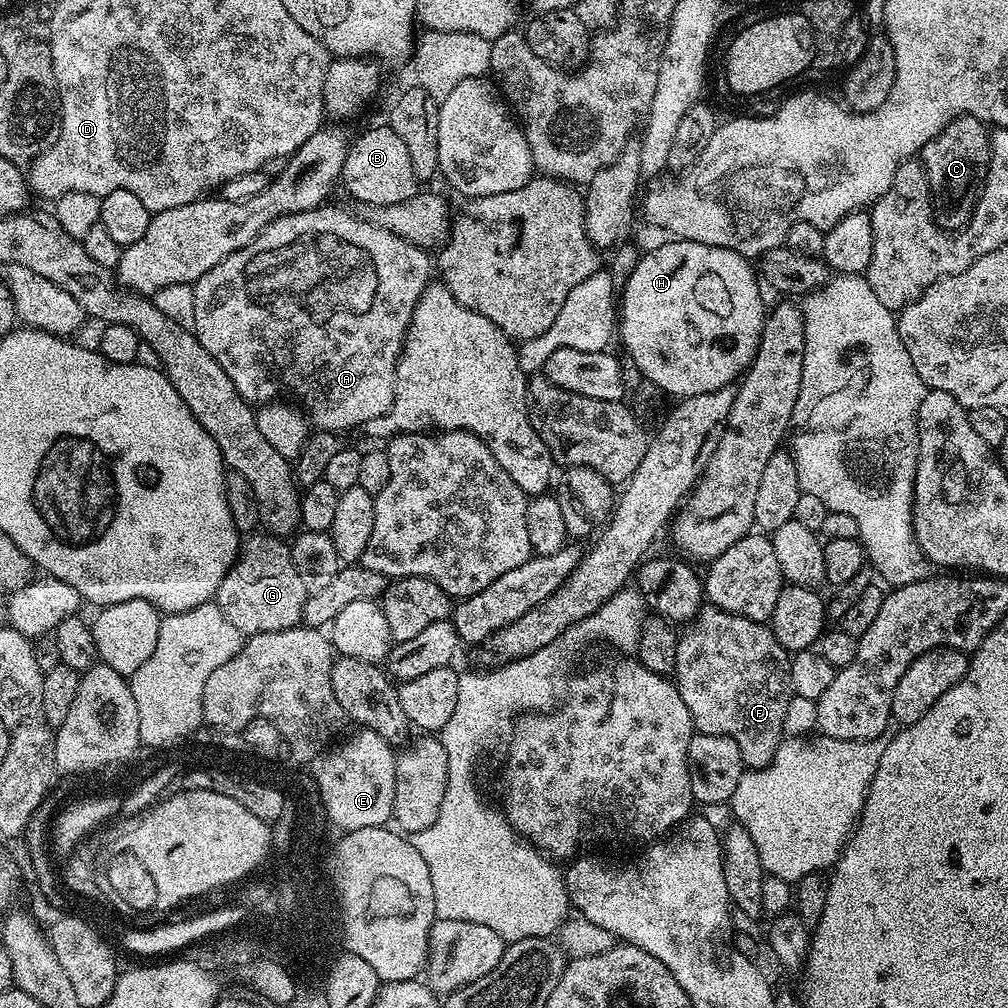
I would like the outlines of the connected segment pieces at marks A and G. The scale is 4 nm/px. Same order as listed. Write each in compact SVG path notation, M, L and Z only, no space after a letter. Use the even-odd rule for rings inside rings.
M321 206L321 207L319 207L319 208L311 208L311 210L310 210L310 211L309 211L309 212L296 212L296 213L295 213L295 214L294 214L294 215L292 215L292 216L282 216L282 217L280 217L280 219L278 219L278 220L276 220L276 221L275 221L275 222L273 222L273 223L272 223L272 224L269 224L269 225L268 225L268 228L267 228L267 230L265 230L265 232L260 232L260 233L259 233L259 234L258 234L258 238L254 238L254 239L253 239L253 240L251 240L251 242L249 242L249 244L247 244L247 245L246 245L246 246L245 246L245 248L243 248L243 249L242 249L242 250L238 250L238 251L237 251L237 252L235 252L235 253L234 253L234 254L230 254L230 255L229 255L229 256L227 256L227 257L226 257L226 258L225 258L225 259L224 259L224 260L223 260L223 261L222 261L222 262L218 262L218 266L214 266L214 270L210 270L210 271L209 271L209 272L207 272L207 273L206 273L206 274L202 274L202 278L198 278L198 279L197 279L197 280L196 280L196 281L194 281L194 287L193 287L193 290L192 290L192 293L193 293L193 294L194 294L194 322L193 322L193 323L192 323L192 328L193 328L193 329L194 329L194 335L195 335L195 338L196 338L196 341L198 341L198 343L199 343L199 344L200 344L200 345L201 345L201 346L203 346L203 347L204 347L204 349L205 349L205 350L206 350L206 354L210 354L210 358L214 358L214 359L215 359L215 360L216 360L216 361L217 361L217 362L218 362L218 366L222 366L222 370L226 370L226 378L230 378L230 382L234 382L234 386L235 386L235 387L236 387L236 389L237 389L237 390L238 390L238 394L242 394L242 398L243 398L243 399L244 399L244 400L247 400L247 401L248 401L248 403L249 403L249 404L251 404L251 405L253 405L253 406L260 406L260 405L263 405L263 404L264 404L264 403L267 403L267 402L272 402L272 401L275 401L275 400L276 400L276 399L277 399L277 397L279 397L279 396L276 396L276 395L278 395L278 394L279 394L279 392L280 392L280 388L279 388L279 386L278 386L278 385L276 385L276 384L281 384L281 386L282 386L282 387L284 387L284 388L288 388L288 392L289 392L289 394L290 394L290 395L292 395L292 396L297 396L297 398L298 398L298 399L300 399L300 400L301 400L301 402L300 402L300 401L299 401L299 403L300 403L300 404L301 404L301 405L303 405L303 407L304 407L304 408L305 408L305 409L307 409L307 412L306 412L306 416L307 416L307 419L308 419L308 420L309 420L309 421L311 421L311 423L312 423L312 424L313 424L313 425L315 425L315 427L316 427L316 428L317 428L317 429L319 429L319 431L322 431L322 432L337 432L337 433L341 433L341 434L344 434L344 433L347 433L347 431L346 431L346 430L347 430L347 428L356 428L356 427L358 427L358 426L359 426L359 424L368 424L368 423L370 423L370 422L371 422L371 420L376 420L376 419L378 419L378 418L379 418L379 416L380 416L380 419L381 419L381 418L384 418L384 417L387 417L387 415L388 415L388 413L389 413L389 412L391 412L391 411L392 411L392 403L394 403L394 402L395 402L395 400L396 400L396 363L397 363L397 362L399 362L399 361L400 361L400 354L401 354L401 352L403 352L403 350L404 350L404 344L405 344L405 337L406 337L406 336L407 336L407 334L408 334L408 328L409 328L409 326L410 326L410 325L411 325L411 324L412 324L412 315L413 315L413 314L414 314L414 310L415 310L415 309L416 309L416 307L417 307L417 306L418 306L418 302L419 302L419 301L420 301L420 299L421 299L421 298L422 298L422 294L423 294L423 293L424 293L424 290L425 290L425 288L427 288L427 287L428 287L428 285L429 285L429 283L430 283L430 277L428 277L428 256L429 256L429 253L428 253L428 252L427 252L427 251L425 251L425 249L423 249L423 248L419 248L419 246L418 246L418 245L416 245L416 244L412 244L412 243L410 243L410 242L409 242L409 241L408 241L408 240L407 240L407 239L406 239L406 238L402 238L402 237L401 237L401 236L399 236L399 235L398 235L398 234L394 234L394 233L393 233L393 232L391 232L391 231L390 231L390 230L382 230L382 229L381 229L381 228L380 228L380 227L378 227L378 226L377 226L377 225L376 225L376 224L371 224L371 223L370 223L370 221L368 221L368 220L365 220L365 219L363 219L363 218L361 218L361 217L360 217L360 216L359 216L359 215L356 215L356 216L357 216L357 217L356 217L356 216L351 216L351 214L350 214L350 213L348 213L348 212L347 212L347 210L346 210L346 209L344 209L344 208L328 208L328 207L329 207L329 206ZM310 292L312 292L312 294L314 294L314 292L316 292L316 296L320 296L320 298L322 298L322 300L328 300L328 306L330 306L330 308L342 308L342 306L346 306L346 304L348 304L348 306L350 306L350 308L356 308L356 310L352 310L352 312L356 312L356 316L346 316L346 314L340 314L340 316L332 316L332 318L328 318L328 320L324 320L324 322L322 322L322 324L310 324L310 322L308 322L308 320L306 320L306 318L282 318L282 312L278 312L278 310L286 310L286 312L288 312L288 310L290 310L290 308L292 308L292 310L296 310L296 306L298 306L298 308L302 308L302 306L304 306L304 304L306 304L306 300L308 300L308 298L310 298ZM350 294L352 294L352 296L354 296L354 294L356 294L356 296L358 296L358 294L360 294L360 296L366 296L366 300L364 300L364 298L350 298L350 300L348 300L348 298L344 298L344 296L350 296ZM372 323L376 323L376 324L380 324L380 336L376 336L376 337L374 337L374 338L373 338L373 340L372 340L372 336L371 336L371 334L370 334L370 333L368 333L368 331L370 331L370 330L371 330L371 328L372 328Z
M271 534L256 535L249 535L243 541L236 563L232 565L226 578L222 578L214 597L214 602L220 607L222 614L226 614L226 618L245 637L286 632L297 627L303 621L304 607L310 595L309 585L305 584L302 574L298 574L292 561L291 547L281 537Z

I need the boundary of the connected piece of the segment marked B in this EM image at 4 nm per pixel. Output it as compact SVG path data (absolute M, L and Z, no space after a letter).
M381 126L368 128L356 141L353 139L346 154L342 188L354 199L361 200L361 205L374 208L401 204L417 195L418 181L402 138L398 138L392 128Z

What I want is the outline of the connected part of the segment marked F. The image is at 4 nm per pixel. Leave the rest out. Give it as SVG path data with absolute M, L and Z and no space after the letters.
M711 606L701 607L696 619L683 632L676 642L674 683L690 710L693 729L702 736L734 738L745 765L749 769L762 768L782 743L784 715L790 699L790 653L781 646L767 623Z

